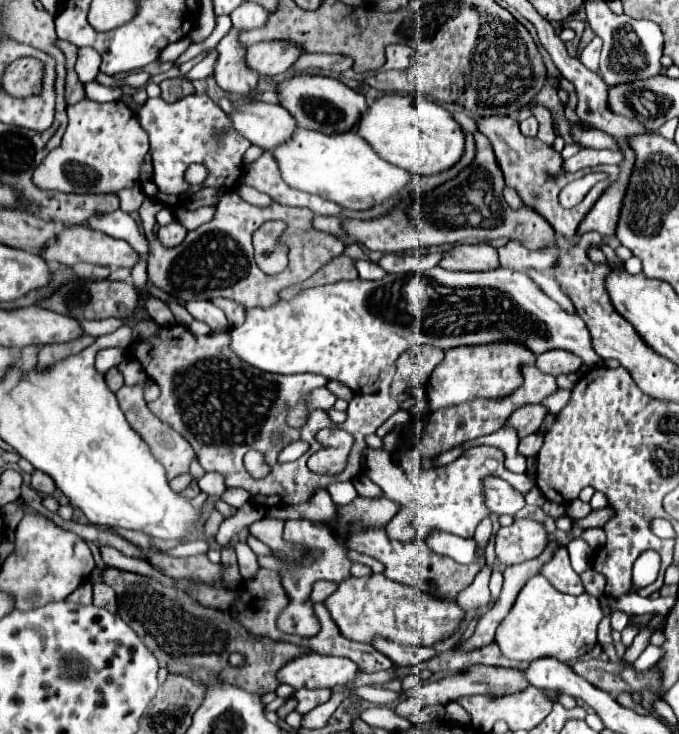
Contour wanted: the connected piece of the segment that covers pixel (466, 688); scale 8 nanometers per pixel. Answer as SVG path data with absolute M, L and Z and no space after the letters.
M474 666L458 676L446 676L444 680L424 684L422 688L416 688L410 692L410 698L418 706L432 706L432 704L442 704L446 706L448 702L462 698L462 696L474 696L474 694L484 694L484 692L518 692L524 690L528 682L524 680L524 674L520 670L508 670L508 668L492 668L492 666Z

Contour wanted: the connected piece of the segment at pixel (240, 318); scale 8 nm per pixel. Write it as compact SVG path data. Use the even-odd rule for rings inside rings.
M216 298L214 304L216 304L218 308L224 310L224 314L226 314L226 318L228 318L228 322L230 322L232 328L244 324L244 318L246 318L246 310L244 310L244 306L240 306L238 302L226 300L226 298Z

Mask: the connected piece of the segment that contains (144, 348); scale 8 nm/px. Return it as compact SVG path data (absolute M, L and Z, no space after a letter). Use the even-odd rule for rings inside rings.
M172 324L162 326L160 334L152 338L152 342L132 342L130 356L142 364L144 372L150 372L150 378L158 384L160 396L154 402L148 402L148 408L156 418L164 424L172 426L180 432L194 448L200 466L206 472L218 472L226 478L226 486L240 486L252 494L252 500L274 500L282 504L302 504L306 502L320 486L326 488L332 480L352 480L360 472L360 452L366 446L364 438L374 434L396 410L400 404L386 392L378 394L356 394L348 406L348 418L342 424L330 420L324 410L314 410L308 418L304 428L290 428L286 424L286 412L292 404L298 402L302 390L314 390L316 386L324 386L328 380L316 374L296 374L296 376L282 376L282 374L268 374L240 362L236 354L230 350L228 332L220 334L204 334L196 336L190 332L188 326ZM322 428L340 428L352 434L354 446L346 462L346 470L342 474L322 476L308 470L308 458L320 450L322 446L316 442L316 432ZM274 434L280 434L280 442L272 442ZM292 440L306 440L312 448L302 458L278 464L278 450L282 444ZM248 450L260 450L266 456L266 462L272 466L272 472L256 482L244 468L242 458Z

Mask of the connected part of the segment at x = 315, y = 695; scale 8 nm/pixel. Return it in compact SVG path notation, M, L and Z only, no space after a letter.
M306 688L296 690L296 694L294 694L294 698L298 700L296 710L298 710L300 714L306 714L306 712L310 712L312 708L316 708L318 704L328 702L330 694L332 694L332 690L306 690Z

